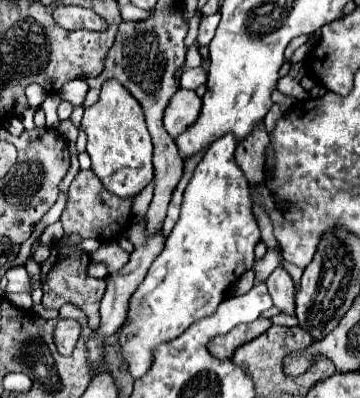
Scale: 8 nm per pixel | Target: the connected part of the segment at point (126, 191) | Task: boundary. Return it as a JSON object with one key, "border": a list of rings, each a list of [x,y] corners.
{"border":[[[107,79],[103,83],[99,101],[83,113],[81,129],[87,133],[87,153],[93,163],[91,169],[101,179],[105,189],[123,199],[143,191],[153,177],[153,141],[147,131],[141,105],[117,79]]]}

